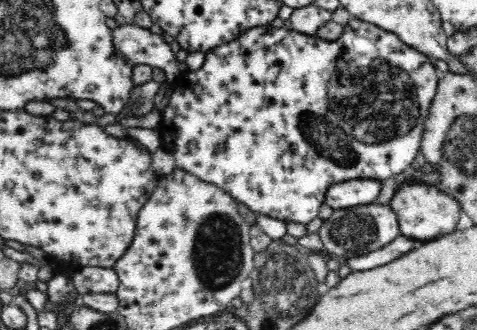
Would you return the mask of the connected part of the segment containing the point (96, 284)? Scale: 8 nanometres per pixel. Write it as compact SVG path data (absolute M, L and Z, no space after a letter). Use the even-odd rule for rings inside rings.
M81 266L73 274L73 283L78 295L115 294L118 291L120 281L113 268Z

